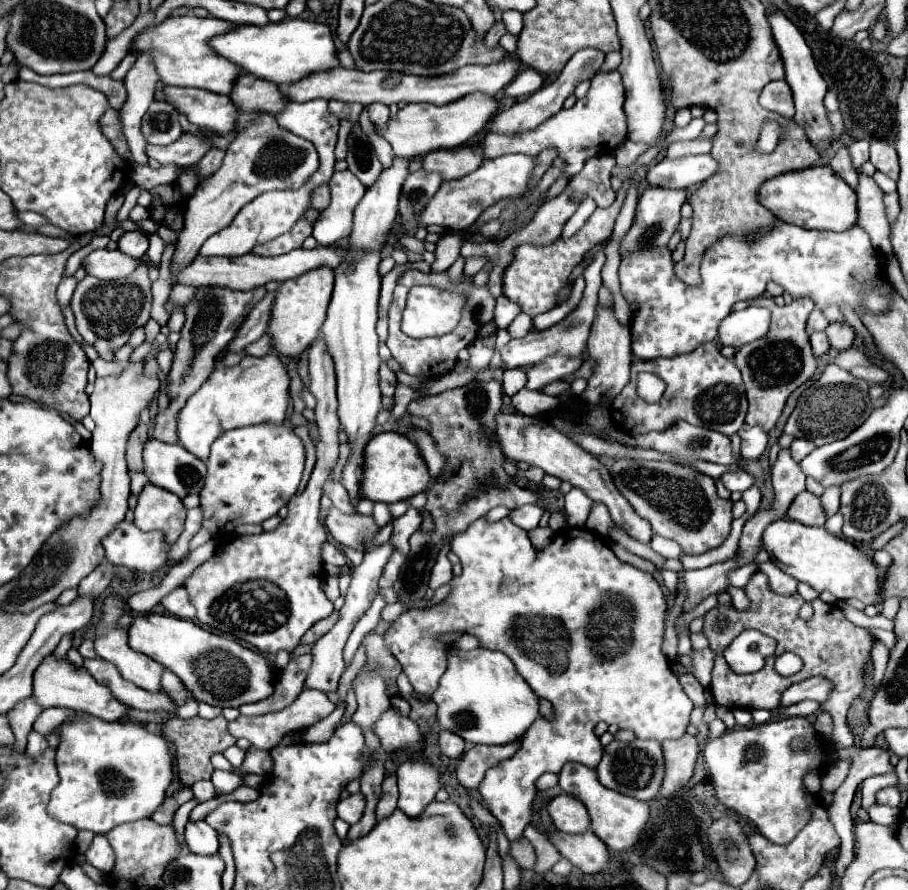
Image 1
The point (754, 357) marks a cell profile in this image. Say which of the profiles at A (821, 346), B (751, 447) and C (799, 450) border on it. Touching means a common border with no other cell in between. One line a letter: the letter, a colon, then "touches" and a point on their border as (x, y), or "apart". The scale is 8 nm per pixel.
A: touches (812, 348)
B: touches (757, 425)
C: apart

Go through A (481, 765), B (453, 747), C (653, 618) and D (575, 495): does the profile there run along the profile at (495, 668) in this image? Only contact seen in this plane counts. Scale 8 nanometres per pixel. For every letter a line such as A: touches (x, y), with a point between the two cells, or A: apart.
A: touches (495, 744)
B: touches (456, 735)
C: touches (515, 666)
D: apart

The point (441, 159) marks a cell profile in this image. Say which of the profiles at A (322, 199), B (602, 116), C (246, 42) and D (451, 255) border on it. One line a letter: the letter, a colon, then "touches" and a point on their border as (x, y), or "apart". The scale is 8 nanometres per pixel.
A: apart
B: touches (482, 149)
C: apart
D: apart

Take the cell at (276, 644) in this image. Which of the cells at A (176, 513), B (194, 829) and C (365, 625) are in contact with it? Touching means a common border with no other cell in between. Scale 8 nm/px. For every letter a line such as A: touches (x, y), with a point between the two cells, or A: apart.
A: apart
B: apart
C: apart

